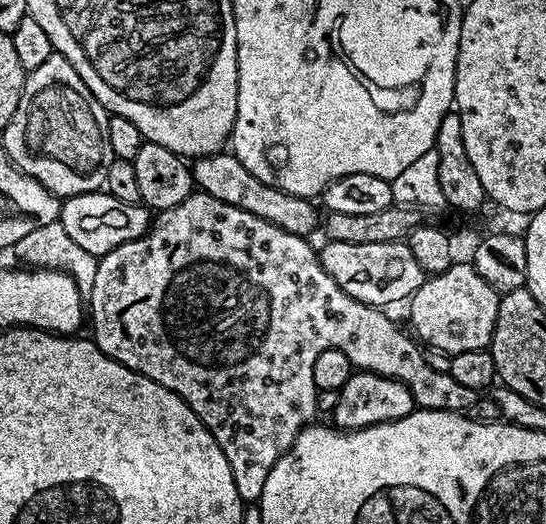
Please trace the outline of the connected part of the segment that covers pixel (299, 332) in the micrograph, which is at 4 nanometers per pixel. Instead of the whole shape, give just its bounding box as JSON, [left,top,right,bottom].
[90,191,478,503]

